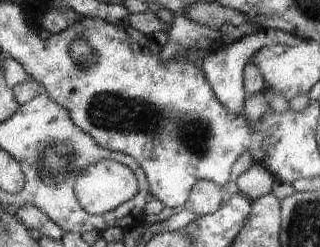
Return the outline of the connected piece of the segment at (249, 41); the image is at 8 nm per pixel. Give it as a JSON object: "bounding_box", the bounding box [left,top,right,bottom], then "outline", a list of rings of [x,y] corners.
{"bounding_box":[202,29,304,115],"outline":[[[262,29],[258,33],[244,36],[231,44],[224,45],[222,49],[210,52],[210,55],[206,55],[204,61],[202,61],[202,71],[204,72],[204,77],[206,77],[208,83],[212,86],[216,99],[228,109],[228,113],[232,113],[232,115],[244,115],[244,101],[248,94],[244,89],[243,69],[249,62],[250,57],[264,46],[282,44],[286,45],[286,47],[296,47],[302,41],[304,41],[302,37],[296,37],[296,35],[280,29]]]}

